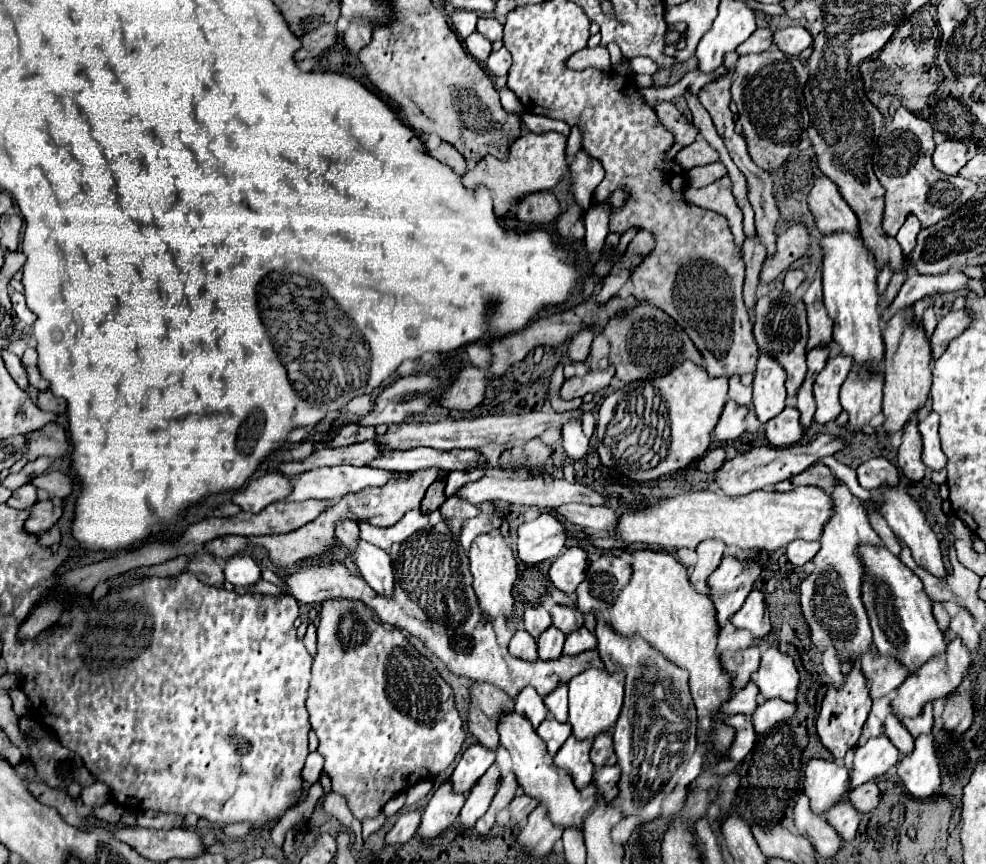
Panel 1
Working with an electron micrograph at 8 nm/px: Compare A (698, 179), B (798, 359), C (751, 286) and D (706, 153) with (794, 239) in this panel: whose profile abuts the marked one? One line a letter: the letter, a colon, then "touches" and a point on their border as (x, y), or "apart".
A: apart
B: touches (771, 281)
C: touches (761, 273)
D: apart

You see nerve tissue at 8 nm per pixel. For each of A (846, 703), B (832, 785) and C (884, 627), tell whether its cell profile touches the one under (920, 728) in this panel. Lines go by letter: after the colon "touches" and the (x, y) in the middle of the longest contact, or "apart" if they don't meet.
A: apart
B: apart
C: apart

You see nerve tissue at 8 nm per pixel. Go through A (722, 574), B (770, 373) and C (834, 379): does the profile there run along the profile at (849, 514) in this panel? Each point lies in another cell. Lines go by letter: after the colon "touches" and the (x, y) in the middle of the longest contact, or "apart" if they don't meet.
A: apart
B: apart
C: apart

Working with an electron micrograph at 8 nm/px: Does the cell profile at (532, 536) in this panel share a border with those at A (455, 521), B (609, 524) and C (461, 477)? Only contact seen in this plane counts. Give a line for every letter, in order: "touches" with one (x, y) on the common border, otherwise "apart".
A: apart
B: touches (557, 514)
C: apart

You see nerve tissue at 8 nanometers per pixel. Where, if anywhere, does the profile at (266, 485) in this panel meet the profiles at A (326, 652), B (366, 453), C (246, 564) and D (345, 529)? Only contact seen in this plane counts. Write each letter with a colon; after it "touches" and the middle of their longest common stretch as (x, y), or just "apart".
A: apart
B: touches (283, 473)
C: apart
D: apart

